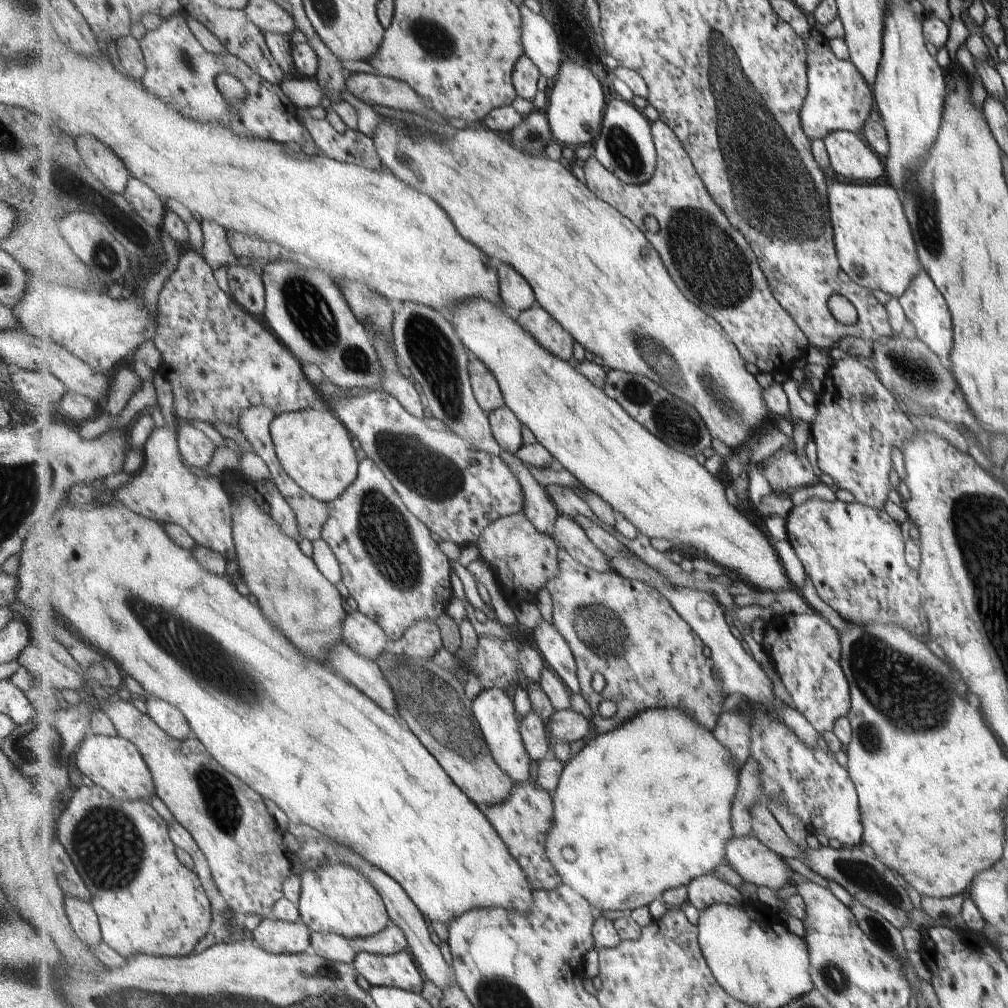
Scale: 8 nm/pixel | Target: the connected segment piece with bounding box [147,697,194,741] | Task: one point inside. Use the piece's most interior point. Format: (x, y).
(172, 719)

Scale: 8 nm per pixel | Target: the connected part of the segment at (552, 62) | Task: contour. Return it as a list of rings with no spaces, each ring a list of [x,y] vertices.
[[[524,5],[520,6],[520,10],[526,54],[535,61],[543,76],[549,80],[557,78],[563,62],[563,52],[555,28],[543,14],[535,14]]]

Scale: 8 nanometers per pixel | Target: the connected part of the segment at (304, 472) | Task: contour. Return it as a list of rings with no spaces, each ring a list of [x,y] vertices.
[[[324,404],[283,413],[272,424],[272,439],[282,467],[303,490],[322,501],[338,499],[359,476],[360,462],[350,438],[348,428]]]

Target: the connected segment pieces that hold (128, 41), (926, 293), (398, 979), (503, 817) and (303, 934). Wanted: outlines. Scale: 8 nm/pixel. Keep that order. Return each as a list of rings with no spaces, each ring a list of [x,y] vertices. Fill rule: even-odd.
[[[130,34],[114,41],[120,65],[128,76],[138,81],[142,80],[147,70],[146,58],[144,57],[144,50],[140,41],[133,38]]]
[[[920,270],[910,282],[909,288],[901,296],[897,297],[897,302],[902,306],[907,320],[908,331],[922,340],[939,358],[949,356],[951,352],[951,320],[947,306],[933,286],[930,276],[923,270]]]
[[[361,951],[353,964],[371,986],[399,987],[421,995],[425,982],[414,959],[406,951],[392,955]]]
[[[535,782],[517,784],[509,798],[501,804],[483,809],[491,824],[499,831],[509,850],[526,870],[532,887],[536,889],[556,889],[563,885],[563,879],[551,862],[547,850],[547,837],[554,821],[554,800],[549,791]]]
[[[273,916],[263,918],[251,932],[258,946],[276,955],[311,952],[311,935],[302,919],[289,922]]]

